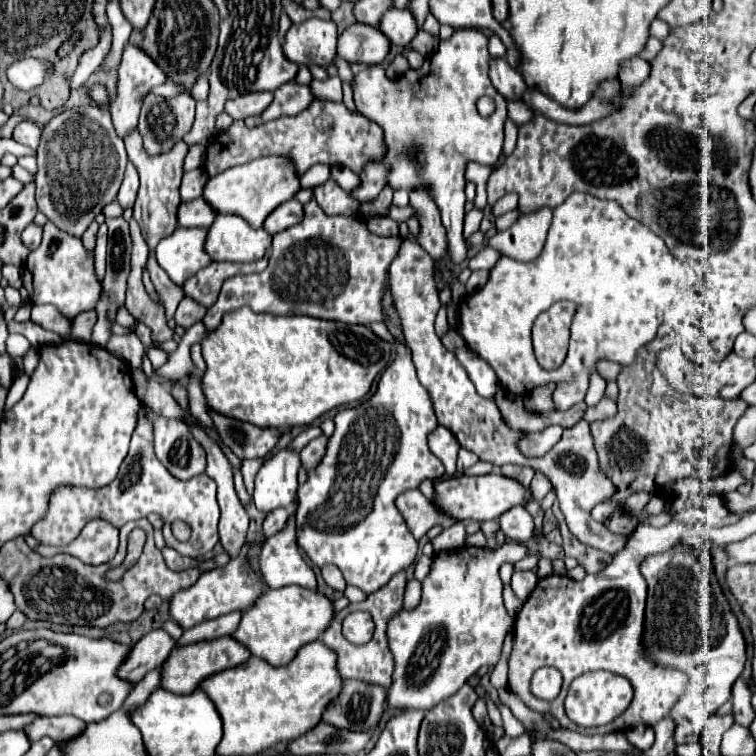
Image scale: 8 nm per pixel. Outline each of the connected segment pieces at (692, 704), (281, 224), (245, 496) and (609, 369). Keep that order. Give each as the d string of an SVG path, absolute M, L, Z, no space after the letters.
M675 545L659 555L649 555L641 561L641 573L649 587L645 611L645 647L655 661L675 665L675 668L689 675L685 693L671 711L671 717L677 723L675 741L698 741L703 726L709 723L709 717L717 715L719 707L731 699L731 687L743 672L746 662L743 631L715 577L709 545L695 551L689 545Z
M289 199L287 203L279 205L265 221L265 231L269 231L269 235L275 235L279 231L285 231L297 223L303 221L303 205L297 199Z
M233 467L233 475L235 475L235 489L237 489L237 495L239 495L241 503L243 503L243 507L247 507L249 501L251 501L251 495L247 493L247 489L245 489L245 485L243 485L243 475L241 475L241 471L239 471L237 467Z
M603 361L603 363L599 363L597 373L599 373L603 379L607 379L607 381L617 381L617 375L621 373L621 369L623 369L623 367L619 367L617 363L607 363L607 361Z

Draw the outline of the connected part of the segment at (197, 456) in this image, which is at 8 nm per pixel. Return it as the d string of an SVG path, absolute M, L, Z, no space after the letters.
M155 417L155 455L173 477L183 479L183 481L195 477L195 475L201 475L207 465L205 463L205 449L201 447L199 441L195 441L191 429L177 419Z

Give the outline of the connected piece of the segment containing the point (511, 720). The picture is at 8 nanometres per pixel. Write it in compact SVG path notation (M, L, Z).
M497 703L499 711L501 711L501 719L503 719L503 727L505 727L505 735L507 737L521 737L525 733L525 725L513 717L513 713L509 711L509 707L505 707L503 703Z

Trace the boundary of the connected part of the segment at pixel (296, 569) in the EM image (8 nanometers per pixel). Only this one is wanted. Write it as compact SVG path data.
M291 515L283 533L265 539L259 555L259 573L271 589L301 585L317 589L313 569L303 561L295 543L295 519Z

